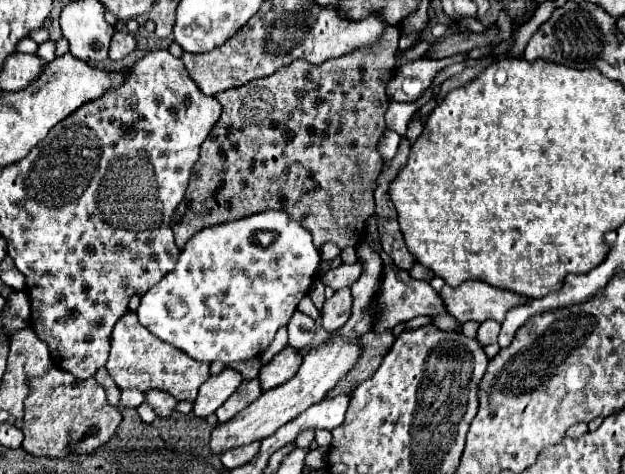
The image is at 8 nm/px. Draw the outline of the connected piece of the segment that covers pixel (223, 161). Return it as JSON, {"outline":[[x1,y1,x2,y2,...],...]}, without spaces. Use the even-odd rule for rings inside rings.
{"outline":[[390,27,372,47,352,51,350,55,338,59,328,59,322,65,296,59,294,63,278,69,274,75,218,93,216,99,222,103,220,121,212,127,200,147,200,159,192,169,186,197,172,219,176,245,182,249,190,235,202,227,276,209,288,213,290,219,308,229,316,249,324,243,334,243,340,249,348,245,356,247,362,241,366,219,374,213,372,193,382,167,376,145,380,135,386,131,386,83,396,71,398,41,398,27],[358,161,362,161,362,171,356,167]]}

